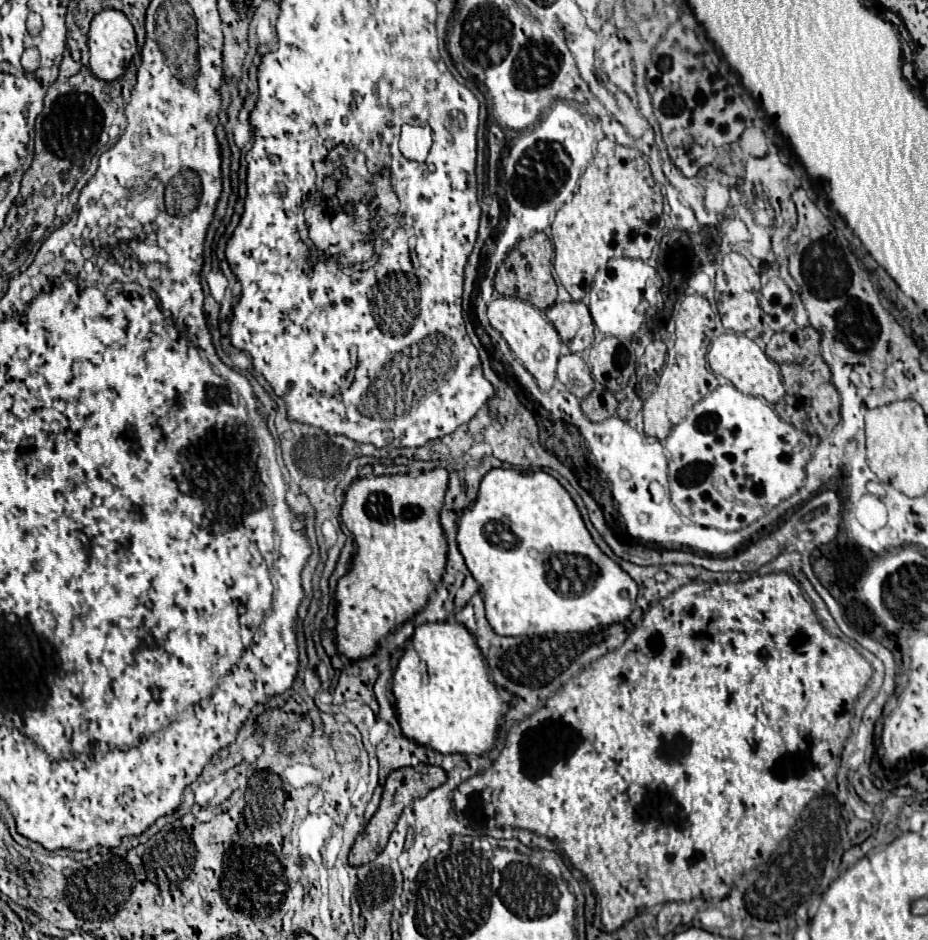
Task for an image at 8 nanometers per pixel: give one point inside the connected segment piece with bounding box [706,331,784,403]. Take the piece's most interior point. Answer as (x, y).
(735, 357)

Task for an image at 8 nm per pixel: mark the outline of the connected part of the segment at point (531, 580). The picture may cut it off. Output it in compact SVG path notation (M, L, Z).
M502 467L488 471L480 483L476 501L458 519L456 543L468 571L480 585L486 619L498 635L586 633L598 625L624 621L636 605L638 587L634 579L596 547L570 493L544 471L522 473Z

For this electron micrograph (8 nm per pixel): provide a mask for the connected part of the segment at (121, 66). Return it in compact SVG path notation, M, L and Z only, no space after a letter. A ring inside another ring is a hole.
M102 9L100 13L94 15L94 19L90 23L88 39L90 39L90 67L92 67L92 73L98 79L104 79L104 81L118 79L124 73L124 69L128 67L128 63L132 61L134 53L138 51L132 23L128 21L128 17L122 11L116 11L116 9Z

